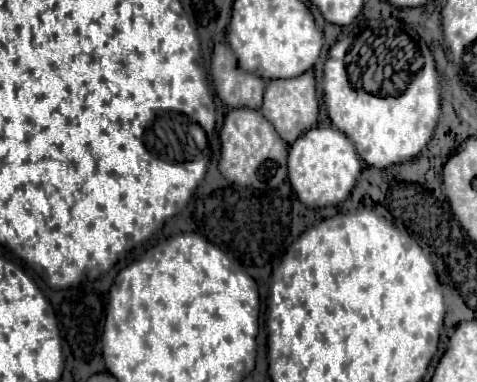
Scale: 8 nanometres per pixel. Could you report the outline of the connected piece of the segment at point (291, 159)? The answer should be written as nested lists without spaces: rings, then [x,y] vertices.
[[[318,126],[308,130],[290,146],[290,154],[288,154],[290,184],[298,200],[308,208],[324,208],[324,206],[336,206],[344,202],[354,190],[362,168],[364,164],[356,154],[352,142],[334,128]]]

